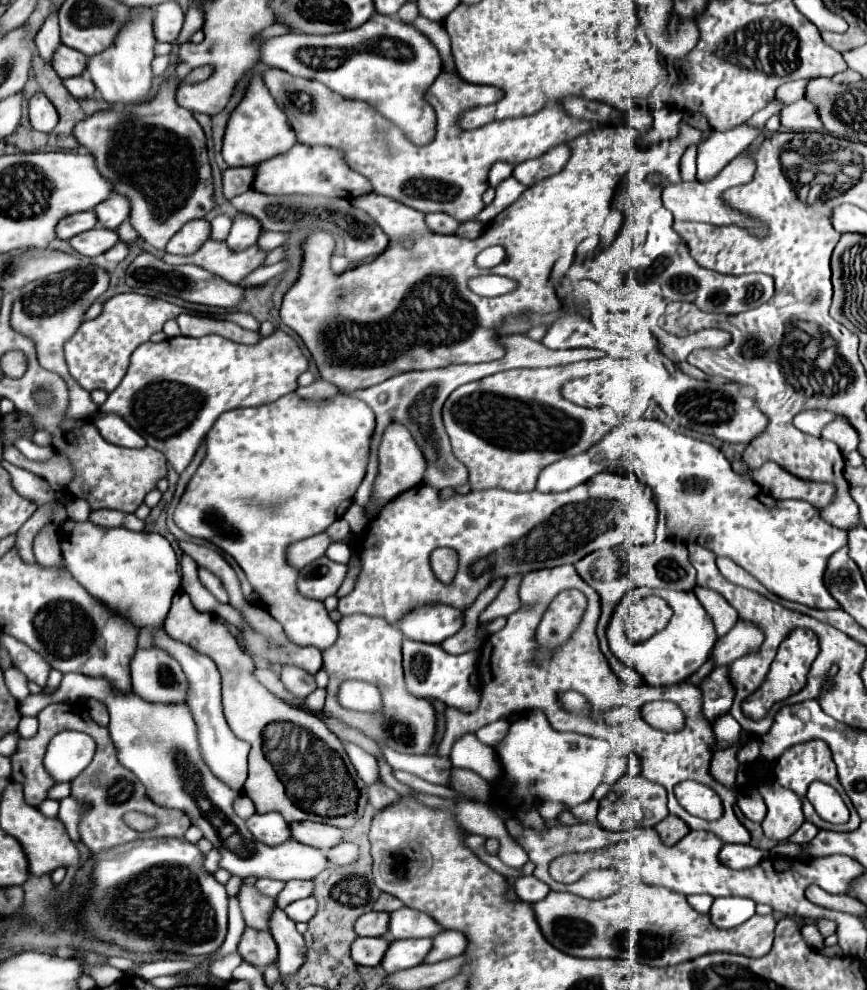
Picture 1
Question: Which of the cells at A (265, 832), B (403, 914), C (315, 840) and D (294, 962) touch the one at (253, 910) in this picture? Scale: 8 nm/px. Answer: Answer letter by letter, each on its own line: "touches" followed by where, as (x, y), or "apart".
A: apart
B: apart
C: apart
D: touches (269, 918)

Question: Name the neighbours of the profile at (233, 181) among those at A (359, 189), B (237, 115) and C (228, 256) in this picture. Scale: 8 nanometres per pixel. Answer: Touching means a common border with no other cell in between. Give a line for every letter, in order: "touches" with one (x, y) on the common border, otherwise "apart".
A: touches (255, 176)
B: touches (242, 165)
C: apart

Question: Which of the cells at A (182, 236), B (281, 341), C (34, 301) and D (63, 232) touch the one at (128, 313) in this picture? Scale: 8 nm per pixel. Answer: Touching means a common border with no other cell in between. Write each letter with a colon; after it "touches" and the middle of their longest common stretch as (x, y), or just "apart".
A: apart
B: touches (128, 364)
C: touches (67, 363)
D: apart

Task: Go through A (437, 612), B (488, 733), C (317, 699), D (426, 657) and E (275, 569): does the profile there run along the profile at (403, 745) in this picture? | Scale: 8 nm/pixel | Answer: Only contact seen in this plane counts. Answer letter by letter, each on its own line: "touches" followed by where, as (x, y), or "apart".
A: touches (401, 631)
B: apart
C: touches (325, 698)
D: touches (403, 676)
E: touches (335, 639)

